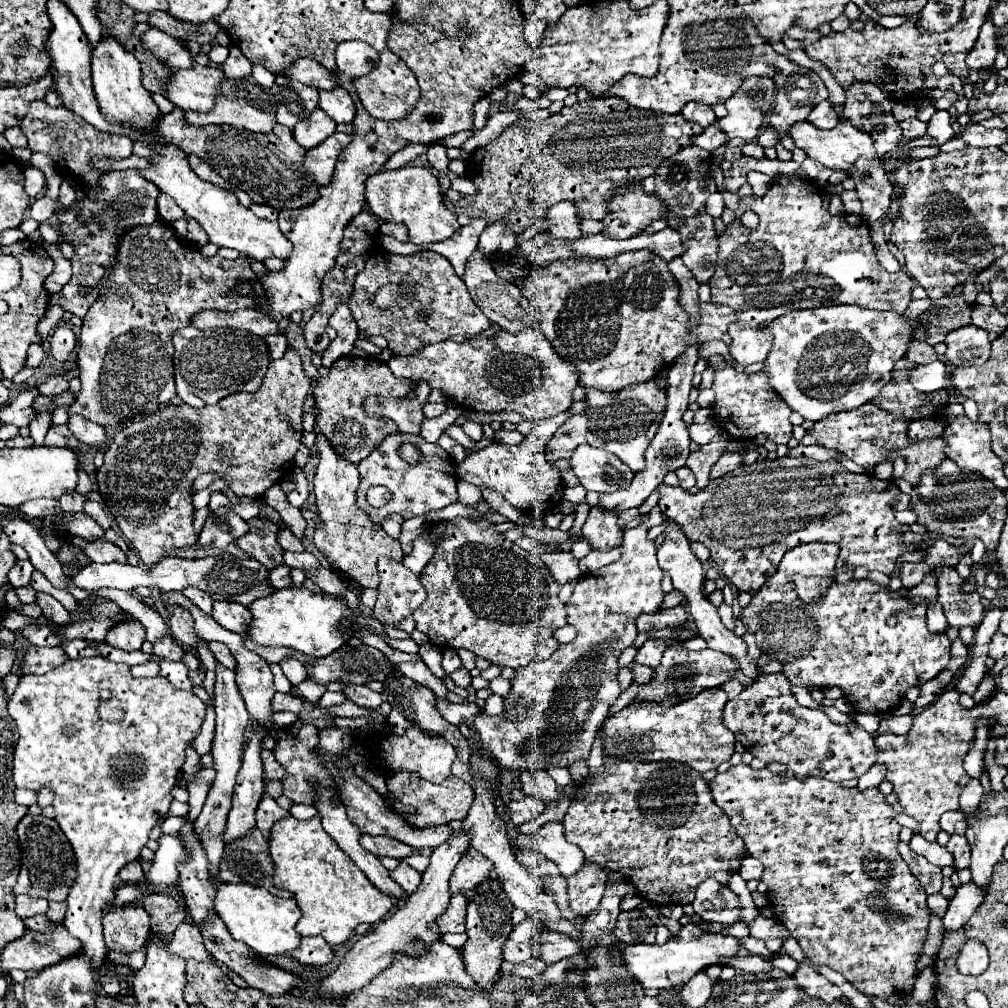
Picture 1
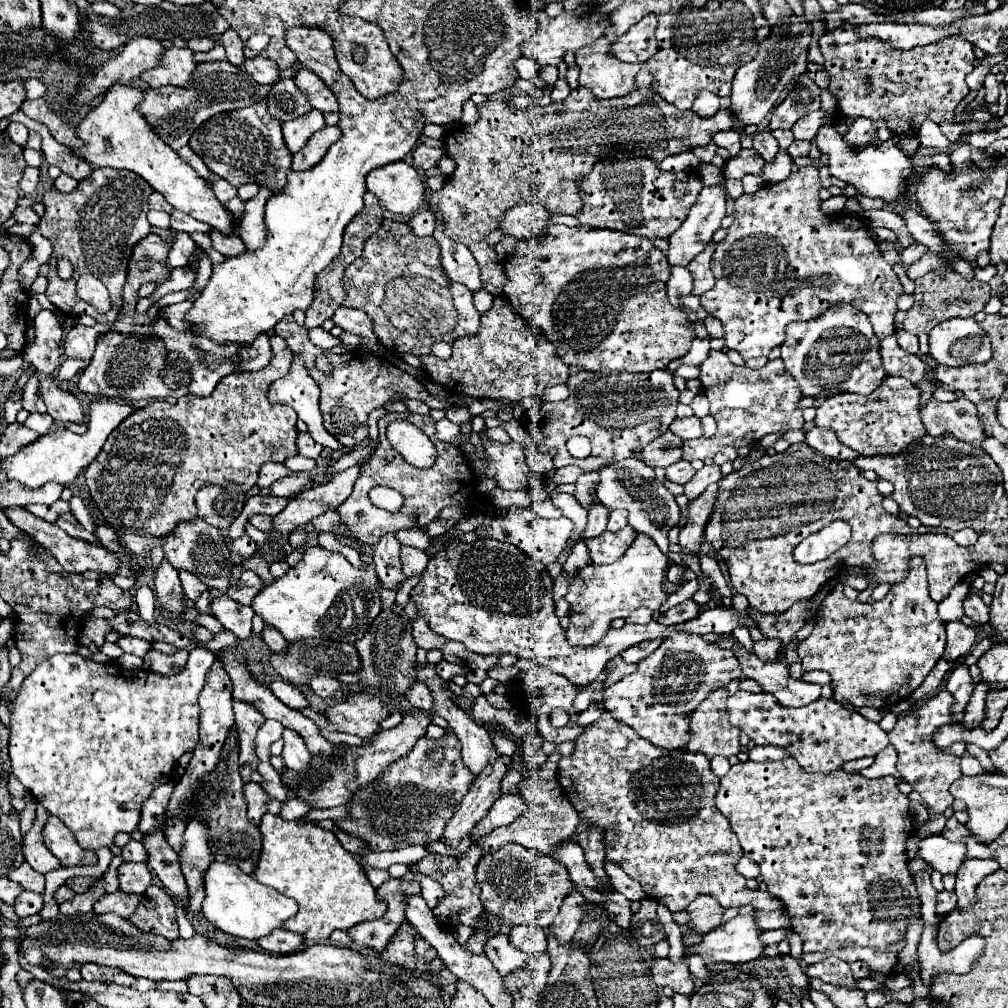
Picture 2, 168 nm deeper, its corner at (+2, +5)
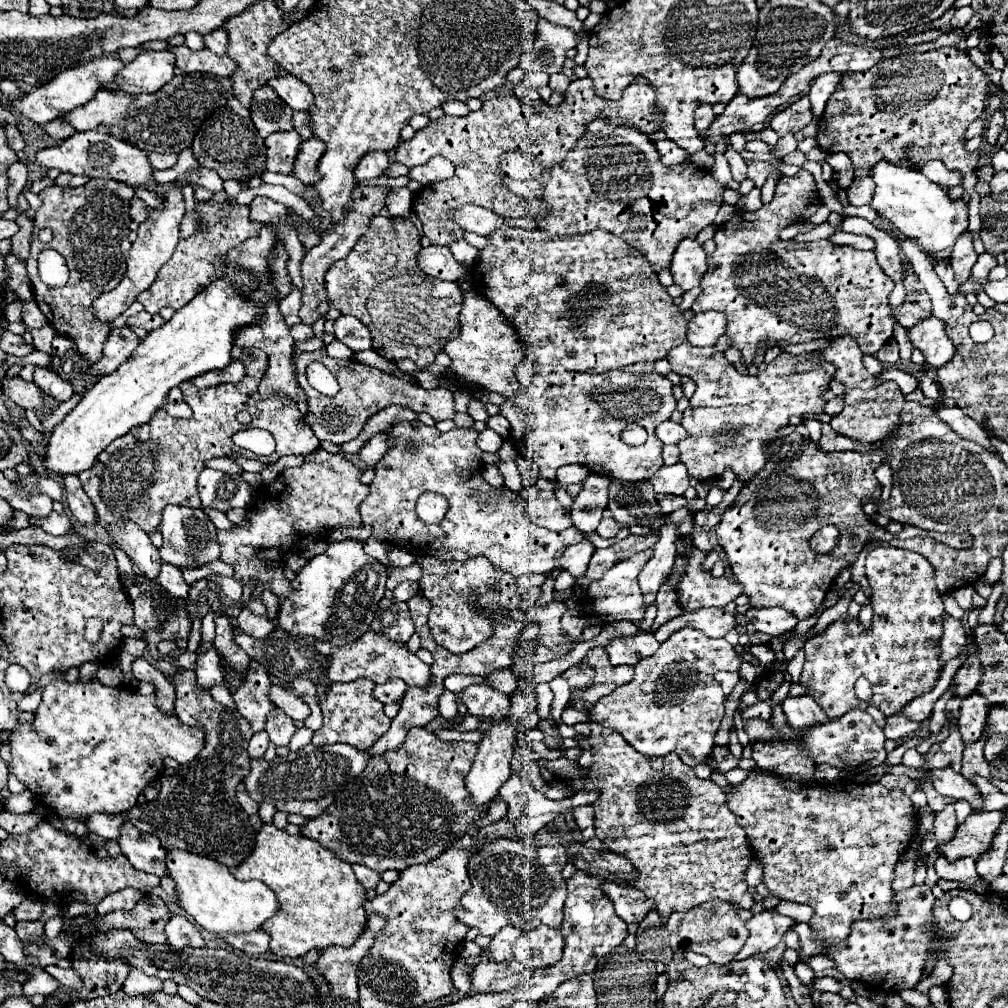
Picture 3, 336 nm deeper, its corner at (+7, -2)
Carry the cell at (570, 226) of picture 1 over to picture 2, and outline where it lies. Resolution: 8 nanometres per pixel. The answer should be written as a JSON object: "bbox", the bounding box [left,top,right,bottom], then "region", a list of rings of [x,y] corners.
{"bbox":[499,205,549,239],"region":[[[515,205],[511,207],[499,225],[499,231],[505,235],[511,235],[515,239],[531,237],[535,229],[545,229],[549,225],[549,211],[545,211],[541,205]]]}

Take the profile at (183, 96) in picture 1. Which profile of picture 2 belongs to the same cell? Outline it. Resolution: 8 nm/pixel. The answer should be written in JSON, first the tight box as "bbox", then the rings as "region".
{"bbox":[141,47,197,89],"region":[[[169,47],[165,49],[165,61],[157,69],[147,69],[141,73],[141,81],[145,81],[151,89],[159,89],[165,85],[185,87],[191,81],[191,73],[197,67],[197,63],[191,59],[191,49],[181,47]]]}

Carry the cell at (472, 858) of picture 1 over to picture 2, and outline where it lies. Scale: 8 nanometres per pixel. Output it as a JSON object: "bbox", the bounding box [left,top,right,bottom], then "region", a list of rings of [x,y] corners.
{"bbox":[479,797,579,855],"region":[[[557,797],[549,803],[537,805],[533,809],[525,809],[511,825],[493,829],[479,843],[483,847],[483,853],[493,853],[501,845],[511,841],[511,843],[519,843],[519,845],[525,845],[525,847],[533,847],[533,849],[537,849],[545,855],[551,855],[553,849],[557,849],[557,845],[563,845],[565,841],[575,841],[577,825],[579,825],[579,817],[577,817],[577,811],[573,809],[573,805],[569,805],[569,799],[567,797]]]}

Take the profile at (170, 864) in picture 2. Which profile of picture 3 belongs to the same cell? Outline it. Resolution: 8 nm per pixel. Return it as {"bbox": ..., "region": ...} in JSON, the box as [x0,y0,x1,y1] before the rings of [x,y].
{"bbox":[118,822,168,878],"region":[[[126,822],[122,826],[122,836],[118,844],[122,848],[122,854],[132,862],[134,868],[142,872],[150,872],[158,878],[168,876],[166,850],[162,848],[160,840],[156,840],[156,836],[144,834],[134,824]]]}

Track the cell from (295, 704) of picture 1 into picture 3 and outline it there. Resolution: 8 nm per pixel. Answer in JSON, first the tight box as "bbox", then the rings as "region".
{"bbox":[272,686,310,721],"region":[[[272,686],[272,702],[286,714],[290,714],[290,718],[294,720],[304,721],[304,718],[310,716],[310,706],[300,698],[294,696],[290,690],[282,688],[282,686]]]}

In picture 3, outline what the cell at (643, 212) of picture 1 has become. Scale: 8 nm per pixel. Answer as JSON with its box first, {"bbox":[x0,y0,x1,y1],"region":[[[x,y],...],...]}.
{"bbox":[500,118,722,272],"region":[[[602,118],[594,120],[588,126],[586,136],[576,144],[576,148],[568,154],[564,164],[558,164],[552,170],[542,168],[540,164],[532,162],[522,152],[504,154],[500,158],[500,170],[504,176],[504,184],[508,190],[516,192],[526,200],[542,198],[548,202],[550,214],[538,222],[540,228],[552,234],[586,234],[590,230],[608,230],[614,236],[632,244],[638,252],[642,252],[650,264],[660,272],[668,268],[674,248],[684,238],[696,238],[700,230],[714,224],[716,212],[722,204],[722,186],[712,178],[712,174],[704,168],[696,168],[692,162],[678,164],[678,166],[664,166],[658,158],[658,150],[654,142],[634,128],[612,126],[606,124]]]}

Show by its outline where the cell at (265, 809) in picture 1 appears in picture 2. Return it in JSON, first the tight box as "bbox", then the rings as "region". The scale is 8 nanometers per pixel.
{"bbox":[243,783,281,825],"region":[[[247,783],[243,787],[243,795],[245,795],[245,801],[247,801],[247,815],[249,815],[251,823],[255,823],[255,825],[259,825],[259,821],[265,813],[277,815],[279,809],[281,809],[281,803],[267,797],[259,783]]]}

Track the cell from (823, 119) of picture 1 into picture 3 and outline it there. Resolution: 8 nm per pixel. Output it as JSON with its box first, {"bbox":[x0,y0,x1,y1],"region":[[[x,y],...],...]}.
{"bbox":[774,132,798,158],"region":[[[788,132],[788,134],[786,134],[784,138],[780,138],[778,144],[774,146],[774,156],[776,156],[776,158],[784,158],[786,154],[794,152],[796,148],[798,148],[798,138],[796,138],[796,134]]]}

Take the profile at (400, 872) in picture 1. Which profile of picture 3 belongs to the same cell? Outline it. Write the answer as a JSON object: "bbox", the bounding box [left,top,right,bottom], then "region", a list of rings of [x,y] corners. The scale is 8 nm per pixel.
{"bbox":[316,914,384,1002],"region":[[[370,914],[368,928],[360,936],[360,940],[356,940],[348,948],[344,948],[344,946],[324,948],[324,952],[320,954],[316,966],[326,976],[330,986],[334,988],[336,998],[346,998],[350,1002],[358,1002],[356,968],[360,966],[360,960],[372,948],[374,940],[376,940],[376,934],[382,932],[382,928],[384,928],[384,916]]]}

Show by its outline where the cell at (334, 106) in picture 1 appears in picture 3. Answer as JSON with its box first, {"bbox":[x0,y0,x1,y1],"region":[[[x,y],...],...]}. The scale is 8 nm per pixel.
{"bbox":[268,74,314,110],"region":[[[290,74],[282,78],[272,78],[268,86],[272,86],[292,110],[308,110],[314,104],[314,94],[310,92],[310,88]]]}

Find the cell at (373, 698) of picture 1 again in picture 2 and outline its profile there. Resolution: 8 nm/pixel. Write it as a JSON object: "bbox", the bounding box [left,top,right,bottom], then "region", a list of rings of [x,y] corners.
{"bbox":[309,675,339,699],"region":[[[323,675],[313,677],[313,681],[309,685],[311,685],[311,691],[323,699],[333,697],[335,689],[339,689],[339,683],[333,677],[323,677]]]}

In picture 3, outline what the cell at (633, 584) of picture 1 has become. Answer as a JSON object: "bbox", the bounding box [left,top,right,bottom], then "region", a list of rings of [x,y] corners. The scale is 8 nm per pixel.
{"bbox":[582,550,652,626],"region":[[[644,550],[634,554],[628,560],[622,560],[620,564],[612,566],[600,580],[592,582],[588,588],[588,598],[582,602],[584,612],[588,614],[596,614],[602,618],[616,618],[616,620],[628,620],[636,626],[642,626],[644,614],[646,614],[646,606],[644,606],[644,594],[640,592],[638,586],[638,574],[644,568],[644,564],[652,558],[652,550]]]}

